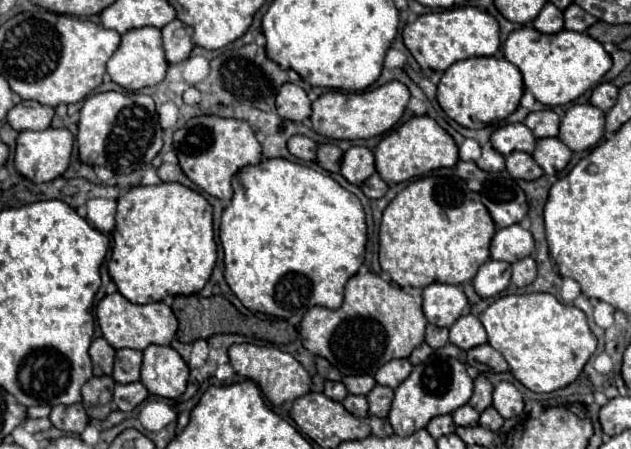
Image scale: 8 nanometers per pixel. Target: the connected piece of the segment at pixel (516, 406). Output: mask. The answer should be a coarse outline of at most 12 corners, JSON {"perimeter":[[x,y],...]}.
{"perimeter":[[509,381],[495,387],[493,407],[503,419],[523,411],[523,397]]}

